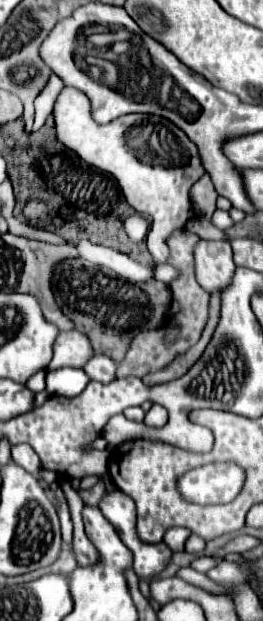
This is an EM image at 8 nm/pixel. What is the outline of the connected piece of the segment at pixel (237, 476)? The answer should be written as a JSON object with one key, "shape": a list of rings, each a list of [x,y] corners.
{"shape":[[[207,464],[179,480],[179,492],[195,504],[223,504],[239,494],[243,470],[233,464]]]}

